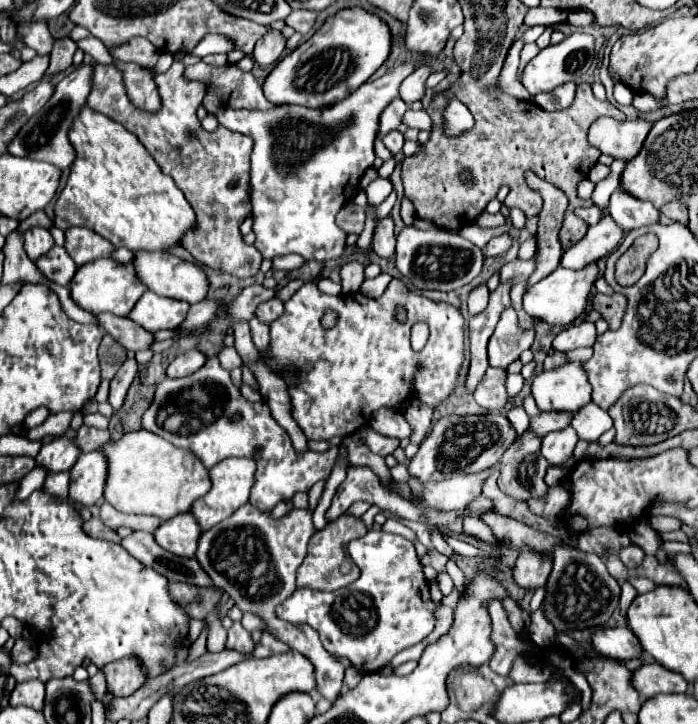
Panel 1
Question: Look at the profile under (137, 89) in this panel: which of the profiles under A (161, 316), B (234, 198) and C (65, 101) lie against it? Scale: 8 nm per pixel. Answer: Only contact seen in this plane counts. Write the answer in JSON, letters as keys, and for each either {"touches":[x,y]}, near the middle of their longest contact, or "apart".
{"A":"apart","B":{"touches":[129,98]},"C":"apart"}

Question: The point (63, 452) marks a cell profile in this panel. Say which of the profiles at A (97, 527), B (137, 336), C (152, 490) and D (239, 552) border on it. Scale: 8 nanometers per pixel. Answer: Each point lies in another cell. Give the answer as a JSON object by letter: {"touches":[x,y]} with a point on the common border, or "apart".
{"A":"apart","B":"apart","C":"apart","D":"apart"}

